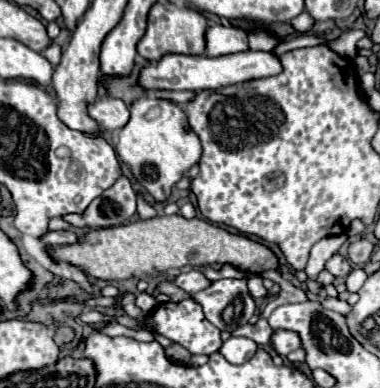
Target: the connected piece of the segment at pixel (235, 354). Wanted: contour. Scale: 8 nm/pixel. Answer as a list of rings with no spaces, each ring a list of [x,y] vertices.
[[[231,337],[223,343],[221,347],[221,355],[233,363],[233,365],[241,365],[245,363],[247,359],[251,359],[257,351],[257,343],[253,339],[247,339],[247,337]]]

